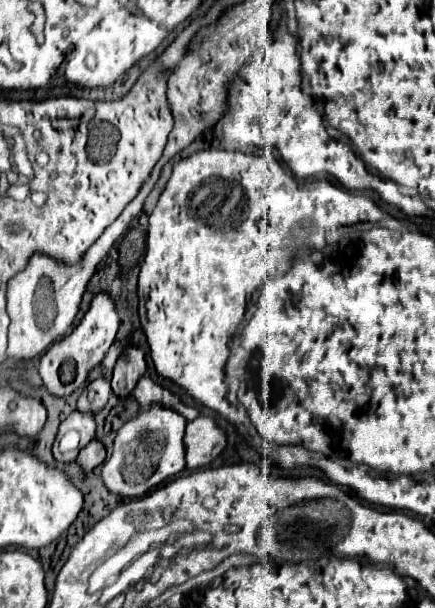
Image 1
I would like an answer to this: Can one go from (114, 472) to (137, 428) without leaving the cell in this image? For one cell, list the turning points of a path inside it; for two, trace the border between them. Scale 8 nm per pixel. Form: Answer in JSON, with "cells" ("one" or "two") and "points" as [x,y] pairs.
{"cells":"one","points":[[119,449]]}

